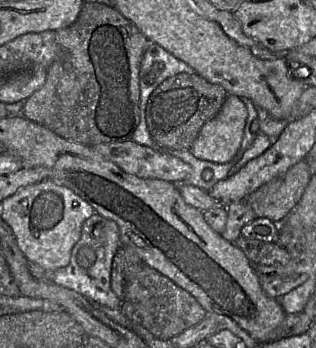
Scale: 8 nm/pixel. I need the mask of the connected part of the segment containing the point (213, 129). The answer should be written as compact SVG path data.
M228 95L219 113L201 128L190 151L202 160L227 163L237 154L248 111L240 97Z

